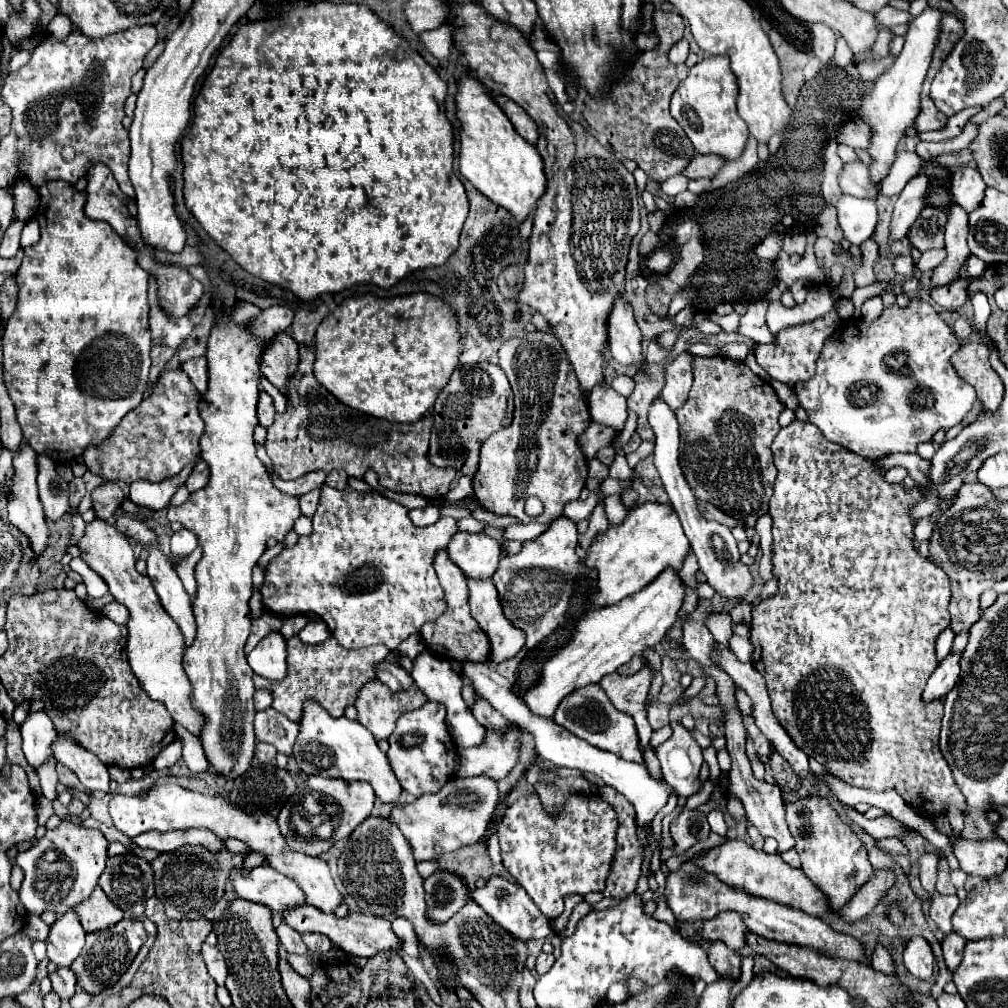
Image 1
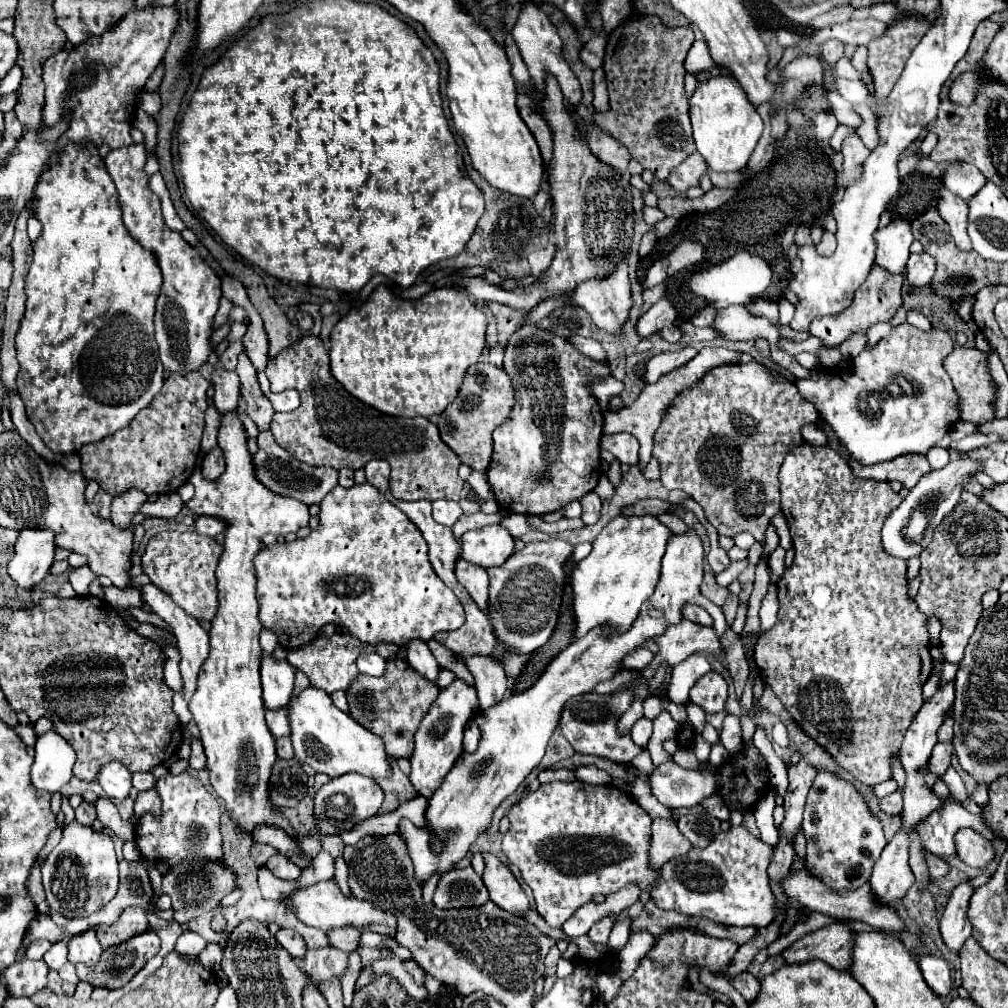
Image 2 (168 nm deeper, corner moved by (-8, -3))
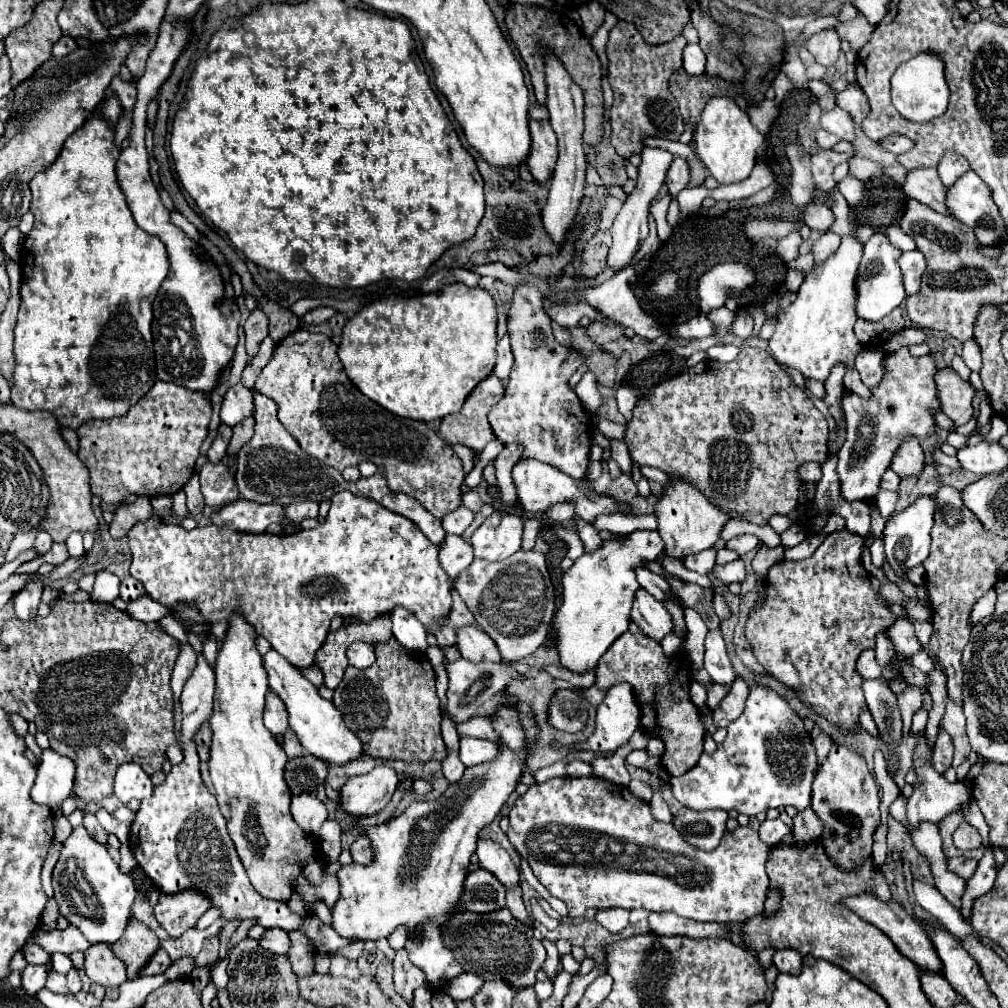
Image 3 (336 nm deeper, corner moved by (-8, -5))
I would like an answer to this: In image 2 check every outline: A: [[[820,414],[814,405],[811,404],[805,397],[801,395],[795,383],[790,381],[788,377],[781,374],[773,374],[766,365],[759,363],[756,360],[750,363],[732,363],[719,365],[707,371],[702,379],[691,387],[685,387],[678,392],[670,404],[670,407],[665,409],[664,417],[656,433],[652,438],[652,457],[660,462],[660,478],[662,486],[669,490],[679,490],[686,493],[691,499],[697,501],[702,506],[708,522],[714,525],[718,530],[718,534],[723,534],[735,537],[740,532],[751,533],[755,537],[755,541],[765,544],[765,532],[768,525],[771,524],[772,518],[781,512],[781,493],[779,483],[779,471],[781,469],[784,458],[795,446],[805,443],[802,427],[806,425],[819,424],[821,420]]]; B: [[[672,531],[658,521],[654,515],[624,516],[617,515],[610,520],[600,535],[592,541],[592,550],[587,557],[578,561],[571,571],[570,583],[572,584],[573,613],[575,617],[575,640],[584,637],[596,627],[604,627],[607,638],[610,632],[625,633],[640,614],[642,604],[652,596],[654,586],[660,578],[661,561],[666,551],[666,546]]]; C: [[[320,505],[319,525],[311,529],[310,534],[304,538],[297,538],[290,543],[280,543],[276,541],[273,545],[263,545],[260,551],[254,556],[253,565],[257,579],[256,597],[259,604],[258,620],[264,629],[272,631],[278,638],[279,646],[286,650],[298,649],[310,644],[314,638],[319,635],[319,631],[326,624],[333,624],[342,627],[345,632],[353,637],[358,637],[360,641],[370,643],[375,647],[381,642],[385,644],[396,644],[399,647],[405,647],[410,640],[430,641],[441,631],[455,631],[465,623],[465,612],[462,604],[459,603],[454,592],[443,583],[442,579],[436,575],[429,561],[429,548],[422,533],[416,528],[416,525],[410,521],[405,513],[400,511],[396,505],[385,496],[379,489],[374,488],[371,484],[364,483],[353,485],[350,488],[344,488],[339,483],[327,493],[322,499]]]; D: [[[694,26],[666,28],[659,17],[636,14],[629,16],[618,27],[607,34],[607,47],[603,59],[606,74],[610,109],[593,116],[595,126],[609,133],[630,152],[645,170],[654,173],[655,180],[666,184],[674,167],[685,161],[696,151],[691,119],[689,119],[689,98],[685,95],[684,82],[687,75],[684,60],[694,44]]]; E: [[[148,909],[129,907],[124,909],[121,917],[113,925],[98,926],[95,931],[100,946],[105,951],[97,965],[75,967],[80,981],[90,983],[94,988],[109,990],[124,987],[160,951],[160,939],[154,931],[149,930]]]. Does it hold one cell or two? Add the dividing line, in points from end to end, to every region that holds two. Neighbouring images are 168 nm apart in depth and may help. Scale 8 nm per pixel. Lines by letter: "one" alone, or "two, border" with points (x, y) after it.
A: one
B: one
C: one
D: one
E: two, border (148, 930), (132, 936), (120, 944), (104, 949)

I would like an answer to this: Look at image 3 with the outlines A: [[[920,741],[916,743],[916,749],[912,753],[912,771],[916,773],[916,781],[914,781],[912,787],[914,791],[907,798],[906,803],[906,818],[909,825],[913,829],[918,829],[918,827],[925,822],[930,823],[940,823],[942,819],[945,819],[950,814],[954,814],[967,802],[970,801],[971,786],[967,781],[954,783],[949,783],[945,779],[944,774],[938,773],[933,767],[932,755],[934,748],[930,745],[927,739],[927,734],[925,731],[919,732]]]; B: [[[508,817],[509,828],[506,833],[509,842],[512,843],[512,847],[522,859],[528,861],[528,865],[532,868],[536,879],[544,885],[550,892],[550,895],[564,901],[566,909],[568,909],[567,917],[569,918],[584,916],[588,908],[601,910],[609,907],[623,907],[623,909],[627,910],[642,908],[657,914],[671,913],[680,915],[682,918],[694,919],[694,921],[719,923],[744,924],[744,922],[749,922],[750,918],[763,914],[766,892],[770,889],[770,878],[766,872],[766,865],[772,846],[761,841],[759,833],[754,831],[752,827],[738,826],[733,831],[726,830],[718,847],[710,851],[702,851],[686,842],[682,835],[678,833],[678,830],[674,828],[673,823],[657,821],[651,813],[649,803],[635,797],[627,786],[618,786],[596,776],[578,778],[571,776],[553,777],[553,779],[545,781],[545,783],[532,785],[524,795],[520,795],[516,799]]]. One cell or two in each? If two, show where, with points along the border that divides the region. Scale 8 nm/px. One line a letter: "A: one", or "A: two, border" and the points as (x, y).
A: one
B: one

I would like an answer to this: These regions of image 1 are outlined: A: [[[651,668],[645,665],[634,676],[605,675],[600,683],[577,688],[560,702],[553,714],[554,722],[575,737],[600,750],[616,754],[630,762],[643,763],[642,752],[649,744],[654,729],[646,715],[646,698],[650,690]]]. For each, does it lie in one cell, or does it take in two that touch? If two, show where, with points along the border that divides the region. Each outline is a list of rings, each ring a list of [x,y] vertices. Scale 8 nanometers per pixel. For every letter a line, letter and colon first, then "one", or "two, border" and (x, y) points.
A: two, border (599, 683), (609, 700), (618, 709), (627, 713), (635, 723), (638, 741), (642, 749)

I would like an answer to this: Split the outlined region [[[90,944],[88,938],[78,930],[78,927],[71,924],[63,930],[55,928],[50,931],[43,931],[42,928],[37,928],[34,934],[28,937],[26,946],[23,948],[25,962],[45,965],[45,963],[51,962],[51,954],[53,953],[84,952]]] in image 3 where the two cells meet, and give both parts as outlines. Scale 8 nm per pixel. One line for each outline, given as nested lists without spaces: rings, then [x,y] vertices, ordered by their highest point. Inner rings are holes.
[[[69,924],[67,929],[57,928],[50,931],[43,931],[37,928],[34,934],[26,940],[27,944],[39,945],[49,954],[60,952],[62,954],[72,954],[75,951],[84,952],[91,943],[88,938],[78,930],[78,927]]]
[[[27,944],[23,948],[25,954],[25,962],[27,964],[40,964],[51,962],[51,954],[43,950],[43,947],[35,944]]]

